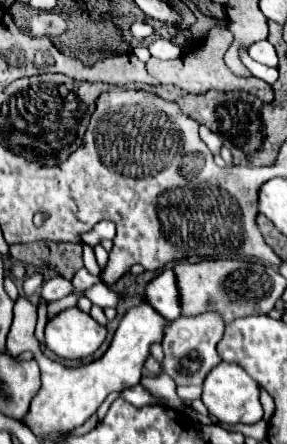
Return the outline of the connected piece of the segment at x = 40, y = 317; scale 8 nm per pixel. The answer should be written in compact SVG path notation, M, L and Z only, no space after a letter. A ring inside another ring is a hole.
M40 301L37 307L37 323L35 335L40 344L45 344L44 329L47 322L47 305L44 301Z

